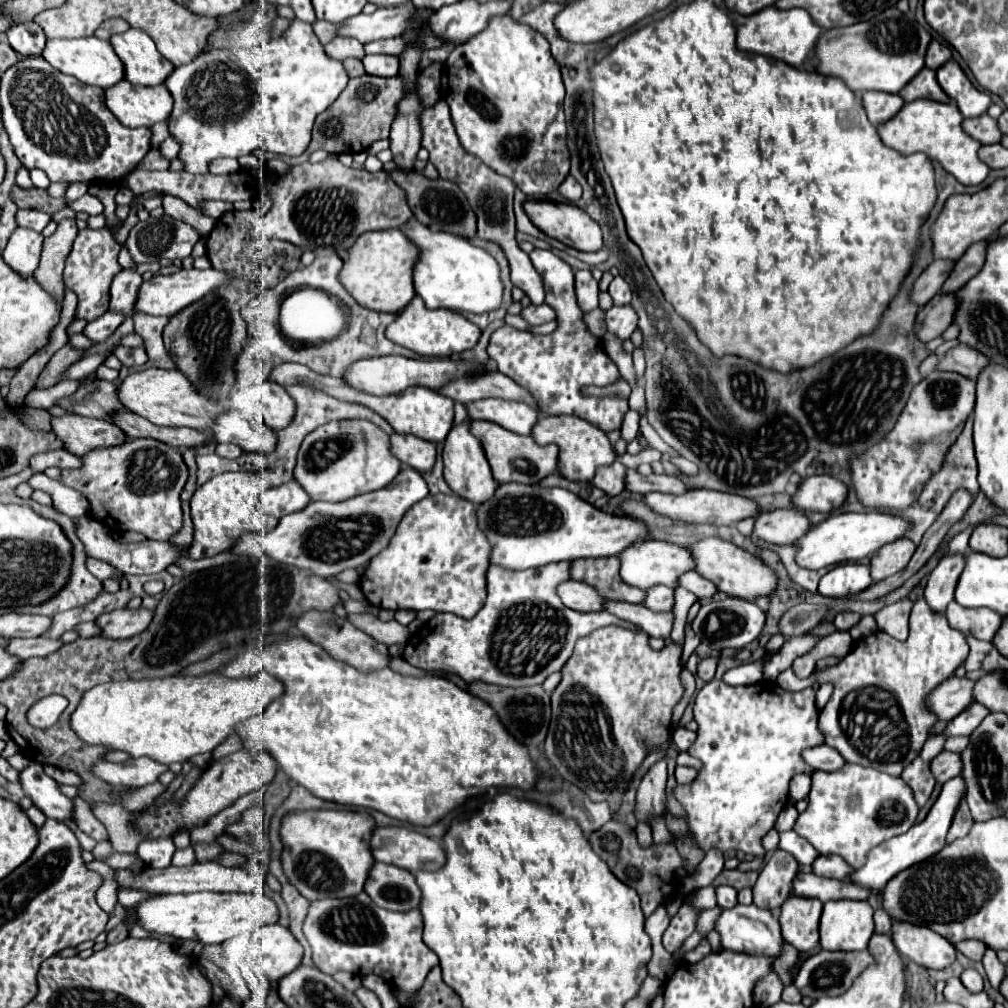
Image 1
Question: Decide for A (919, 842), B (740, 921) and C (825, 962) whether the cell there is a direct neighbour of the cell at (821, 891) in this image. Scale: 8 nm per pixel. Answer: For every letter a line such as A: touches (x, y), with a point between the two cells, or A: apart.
A: touches (858, 886)
B: apart
C: apart

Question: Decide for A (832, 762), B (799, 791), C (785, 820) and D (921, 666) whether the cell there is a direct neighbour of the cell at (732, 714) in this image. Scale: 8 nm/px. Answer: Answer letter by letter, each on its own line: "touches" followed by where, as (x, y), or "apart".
A: touches (804, 761)
B: touches (791, 779)
C: touches (779, 813)
D: touches (790, 691)

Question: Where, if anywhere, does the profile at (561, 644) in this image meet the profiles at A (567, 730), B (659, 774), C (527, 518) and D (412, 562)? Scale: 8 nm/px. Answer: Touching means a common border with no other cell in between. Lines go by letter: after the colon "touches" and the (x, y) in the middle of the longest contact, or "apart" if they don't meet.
A: touches (590, 633)
B: apart
C: touches (527, 567)
D: touches (479, 609)

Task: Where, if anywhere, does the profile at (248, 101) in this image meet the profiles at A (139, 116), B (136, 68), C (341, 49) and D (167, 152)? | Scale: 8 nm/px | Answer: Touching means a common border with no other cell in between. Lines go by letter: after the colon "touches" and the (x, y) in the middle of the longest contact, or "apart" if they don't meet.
A: touches (172, 99)
B: touches (169, 75)
C: touches (330, 56)
D: touches (177, 144)

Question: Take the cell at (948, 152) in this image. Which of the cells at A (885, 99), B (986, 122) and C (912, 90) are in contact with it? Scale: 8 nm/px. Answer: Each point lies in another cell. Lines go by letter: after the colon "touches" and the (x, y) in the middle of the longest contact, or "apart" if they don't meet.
A: touches (892, 116)
B: touches (968, 133)
C: touches (929, 99)

